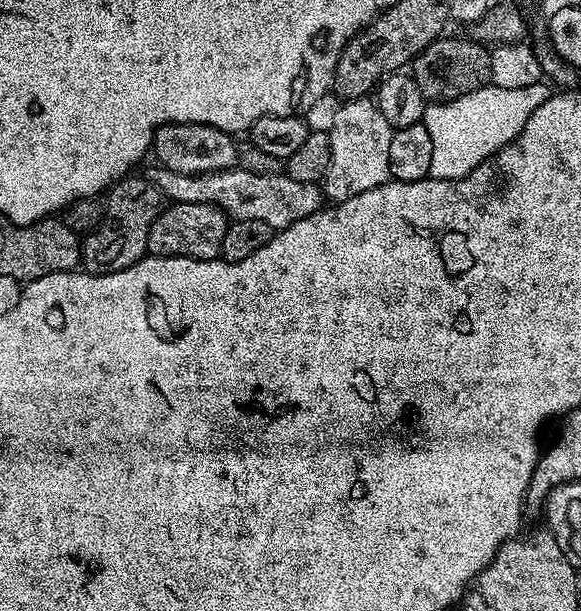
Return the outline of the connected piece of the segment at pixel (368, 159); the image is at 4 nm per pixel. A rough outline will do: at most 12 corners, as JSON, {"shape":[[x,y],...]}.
{"shape":[[372,99],[327,125],[323,196],[340,202],[391,179],[395,130]]}

